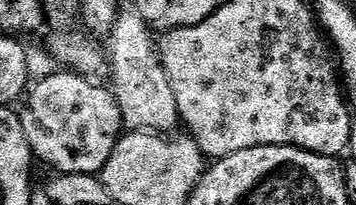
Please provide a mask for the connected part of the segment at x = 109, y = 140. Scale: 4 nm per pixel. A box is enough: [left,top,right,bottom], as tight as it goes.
[20,69,124,175]

